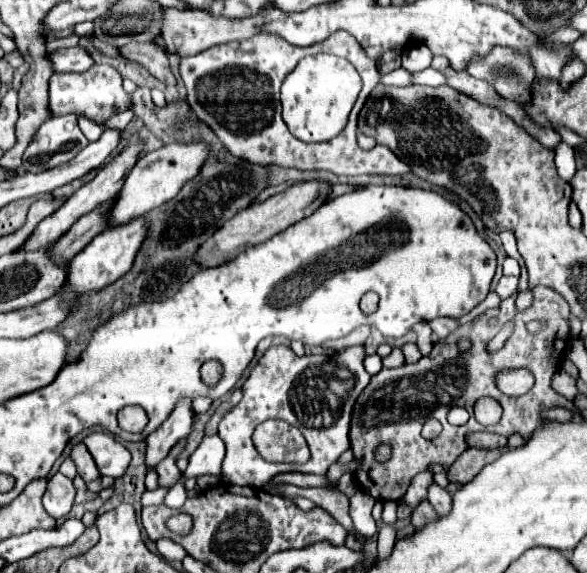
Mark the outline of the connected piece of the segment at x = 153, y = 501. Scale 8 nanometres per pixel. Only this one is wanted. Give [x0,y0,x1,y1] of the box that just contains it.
[142,487,170,505]

